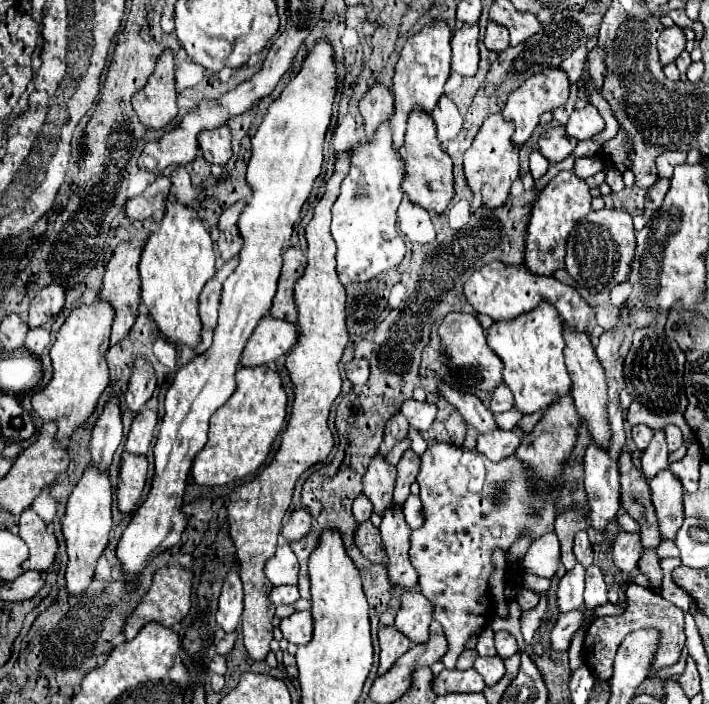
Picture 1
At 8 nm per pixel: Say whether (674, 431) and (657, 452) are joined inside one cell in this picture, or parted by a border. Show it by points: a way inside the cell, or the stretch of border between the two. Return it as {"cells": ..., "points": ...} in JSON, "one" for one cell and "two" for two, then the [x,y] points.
{"cells":"two","points":[[664,429],[669,453]]}

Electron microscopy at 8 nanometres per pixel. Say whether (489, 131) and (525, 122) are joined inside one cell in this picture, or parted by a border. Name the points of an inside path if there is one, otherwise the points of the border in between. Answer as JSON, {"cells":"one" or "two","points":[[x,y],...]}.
{"cells":"two","points":[[501,113],[506,120],[512,121],[513,125],[515,125],[515,132],[512,140],[514,141],[514,144],[517,144],[517,147],[519,147]]}

